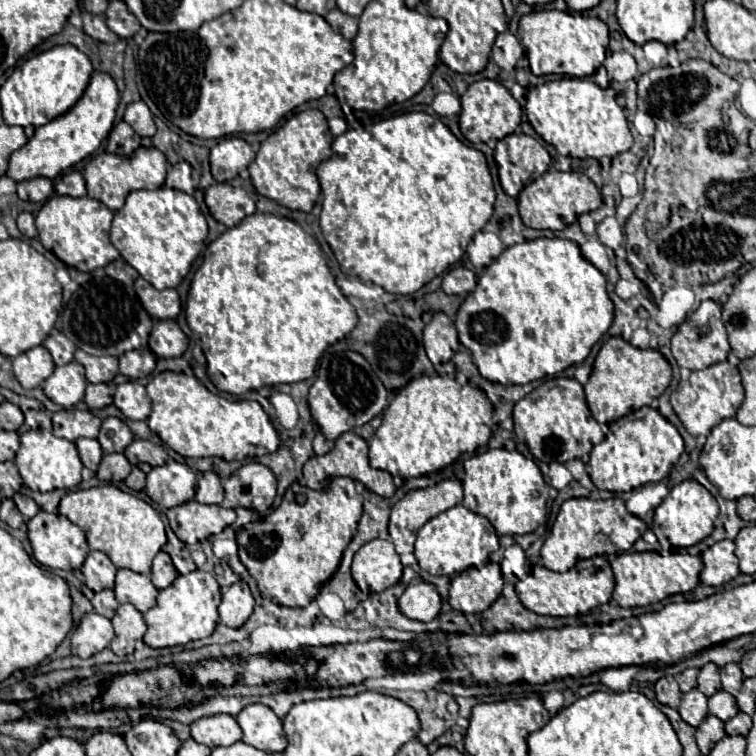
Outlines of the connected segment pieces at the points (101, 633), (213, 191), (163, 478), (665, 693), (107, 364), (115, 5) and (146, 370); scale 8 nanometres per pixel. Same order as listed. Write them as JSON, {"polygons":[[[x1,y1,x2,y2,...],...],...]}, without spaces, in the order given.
{"polygons":[[[88,613,72,633,72,653,88,659,94,653,100,653,108,643,114,639,114,629,110,619,98,615,98,613]],[[216,183,206,189,206,205,212,217,226,227,238,225,244,217,256,211,256,203,242,187,232,187,230,183]],[[170,459,162,467,154,467,146,477,146,495,160,507,176,507,194,499,196,473,186,465]],[[664,675,656,681,654,685,654,691,656,691,656,699,662,703,662,705,668,705,668,707,678,707,680,705,680,699,682,699,682,691,678,689,678,683,672,675]],[[76,351,76,361,84,365,86,379,90,383,110,383,118,375,118,359,116,357,94,357,86,351]],[[110,1,106,11,106,25,122,39,130,39,140,31,138,19,126,9,124,1]],[[136,349,120,355,120,373,130,379,148,377,156,367,157,357,150,349]]]}

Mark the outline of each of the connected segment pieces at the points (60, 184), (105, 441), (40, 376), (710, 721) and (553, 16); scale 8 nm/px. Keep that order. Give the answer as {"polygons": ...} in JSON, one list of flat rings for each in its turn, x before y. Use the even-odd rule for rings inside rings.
{"polygons":[[[66,171,62,177,58,177,54,181,54,189,58,195,70,195,70,197,84,197,86,195,84,177,78,171]],[[108,417,102,423,98,443,102,445,104,453,122,453,126,445,130,445,130,441,134,441,134,435,124,421,116,417]],[[38,345,14,359,14,375,24,389,34,389,44,383,54,371,54,361,46,347]],[[708,715,700,727,696,729,696,743,702,751,702,755,708,755,712,751,712,747,722,739,726,737,726,731,724,731,724,723,714,717,714,715]],[[538,11,528,13,520,19,518,37,526,49,530,71,534,75,570,75,588,77,596,73,606,57,608,47,608,26,596,17,586,17,572,11]]]}

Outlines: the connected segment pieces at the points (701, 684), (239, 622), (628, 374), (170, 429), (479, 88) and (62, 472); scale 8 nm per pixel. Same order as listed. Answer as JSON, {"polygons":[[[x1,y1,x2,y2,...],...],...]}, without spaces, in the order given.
{"polygons":[[[708,663,698,673,698,689,710,697,720,689,720,669,714,663]],[[238,581,230,585,228,591,222,595,218,613,224,625,242,627,244,621,252,615,252,609,254,609,254,597,250,593,250,587,244,581]],[[610,337,594,361,592,375,584,385,588,407,598,423,612,423,660,397,670,385,672,369,656,349,636,349,622,337]],[[174,371,158,373,146,385,146,391,152,399,152,413,148,417,150,429,182,457,222,457,226,461,244,461,274,453,280,447,278,433,258,401,228,401,219,394,208,391,194,375]],[[492,79,474,81,468,91,460,97,462,99,462,113,460,113,460,131,470,143,488,143,504,139,506,135,514,133,522,119,522,109,518,101,510,95,510,91]],[[36,429,20,435,20,449,16,453,16,465,22,475,22,481,32,491,54,491,54,489,72,489,80,483,82,461,78,459,78,449,72,441,56,437,52,431]]]}

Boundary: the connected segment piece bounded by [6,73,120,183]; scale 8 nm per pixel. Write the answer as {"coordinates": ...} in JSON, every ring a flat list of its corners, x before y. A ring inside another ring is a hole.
{"coordinates":[[92,73,90,85,86,87,80,101,68,113,38,127,34,131,34,137,22,149,10,155,6,177,10,177,16,183,28,181,30,177,54,179,62,171,74,167,76,163,92,155,100,147,100,143,108,137,114,125,118,101,120,101,120,95,118,95,114,79,108,73]]}

